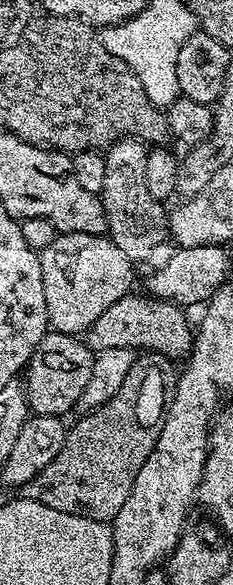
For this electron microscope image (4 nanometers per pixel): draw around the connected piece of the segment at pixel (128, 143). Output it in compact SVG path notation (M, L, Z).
M124 137L115 140L105 151L105 185L101 192L103 201L103 216L107 219L107 235L116 243L117 248L127 255L131 260L140 261L147 259L169 235L167 225L167 211L164 204L149 193L145 185L145 157L148 148L138 139Z

